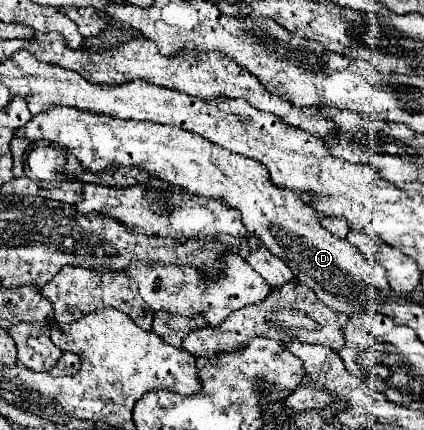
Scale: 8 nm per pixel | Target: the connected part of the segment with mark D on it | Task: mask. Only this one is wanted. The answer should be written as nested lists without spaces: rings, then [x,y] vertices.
[[[54,107],[32,119],[16,131],[22,139],[46,139],[68,149],[88,171],[104,171],[106,167],[134,165],[152,177],[182,187],[192,195],[222,197],[228,205],[242,211],[242,221],[250,233],[256,233],[264,247],[278,259],[284,259],[300,283],[316,293],[316,297],[332,311],[356,315],[364,311],[380,311],[396,321],[402,315],[398,297],[392,293],[380,263],[366,261],[360,251],[346,239],[338,239],[320,225],[318,213],[302,201],[296,191],[278,189],[268,179],[268,169],[254,159],[216,147],[208,139],[148,121],[112,119],[108,115],[92,115],[92,111],[76,111],[76,107]]]

